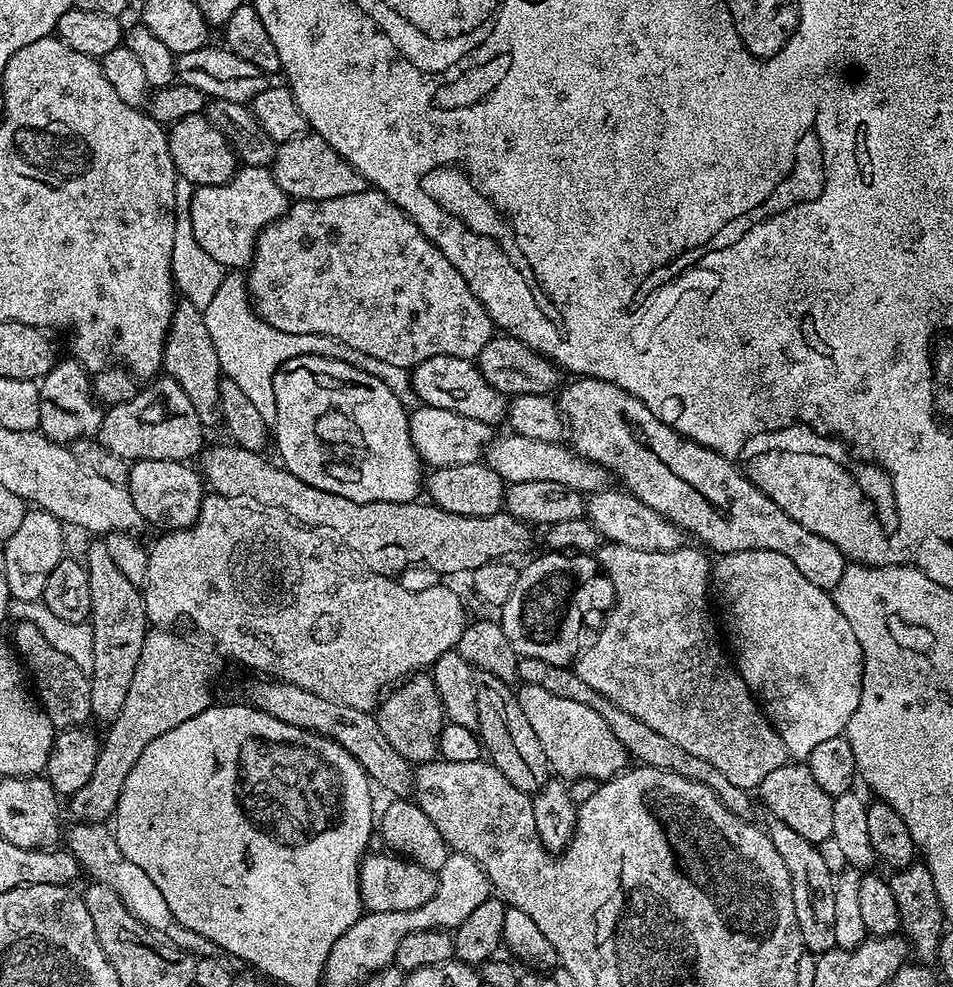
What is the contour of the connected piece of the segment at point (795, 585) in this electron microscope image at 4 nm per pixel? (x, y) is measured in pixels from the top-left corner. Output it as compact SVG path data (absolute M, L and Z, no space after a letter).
M770 550L729 552L715 561L712 580L715 595L716 592L720 595L720 604L724 607L722 628L737 672L782 738L789 757L796 762L807 761L814 746L826 742L826 738L844 736L850 714L858 710L864 673L864 655L858 637L850 622L842 618L842 610L834 606L831 595L802 578L798 566L794 566L786 554Z

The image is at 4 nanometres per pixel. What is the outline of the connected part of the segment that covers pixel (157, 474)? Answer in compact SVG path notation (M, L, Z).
M138 460L128 469L126 485L134 506L138 506L141 521L157 524L160 530L190 528L198 518L206 495L201 473L191 463L182 460Z

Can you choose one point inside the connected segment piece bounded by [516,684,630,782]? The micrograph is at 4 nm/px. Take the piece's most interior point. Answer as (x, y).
(579, 744)

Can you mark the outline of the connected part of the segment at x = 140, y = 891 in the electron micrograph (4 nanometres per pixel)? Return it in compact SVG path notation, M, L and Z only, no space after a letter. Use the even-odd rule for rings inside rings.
M76 822L73 825L73 828L69 832L67 829L66 832L66 840L68 836L66 848L80 863L83 875L85 877L88 875L89 881L110 886L110 890L114 890L114 894L122 898L126 910L130 910L132 917L142 922L150 931L155 932L157 937L163 938L167 943L178 946L182 951L189 952L191 956L197 958L202 956L217 958L221 955L220 948L214 942L210 942L210 938L202 938L202 934L182 926L182 922L174 918L170 906L166 906L166 898L162 898L162 890L158 890L158 886L150 882L150 874L146 874L142 866L134 866L134 862L130 862L126 854L122 854L122 846L118 846L115 831L107 823Z

